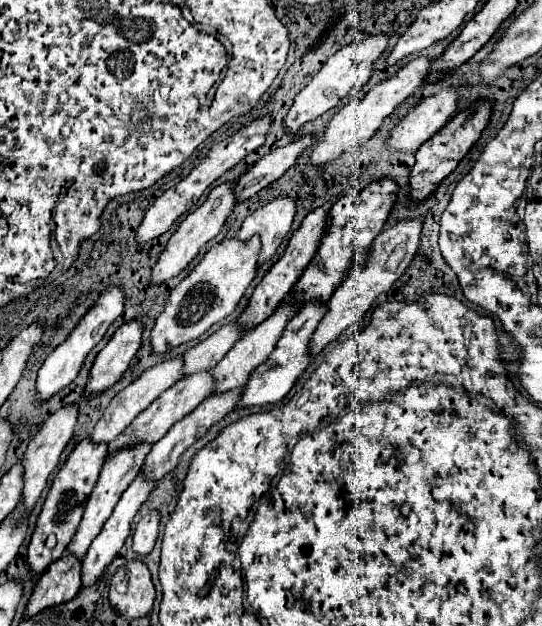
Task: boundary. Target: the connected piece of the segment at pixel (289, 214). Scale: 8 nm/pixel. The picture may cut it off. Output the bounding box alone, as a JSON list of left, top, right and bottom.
[238,195,296,263]

